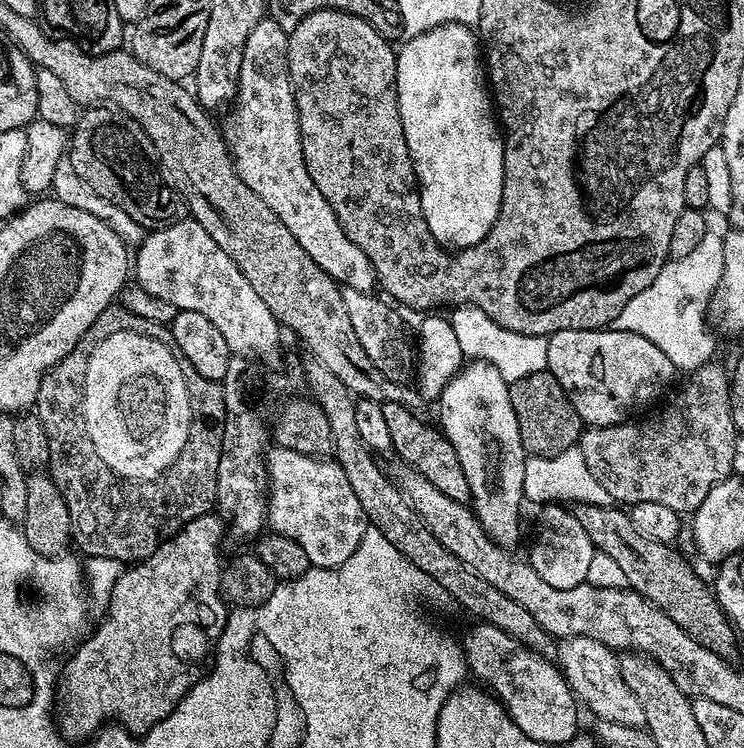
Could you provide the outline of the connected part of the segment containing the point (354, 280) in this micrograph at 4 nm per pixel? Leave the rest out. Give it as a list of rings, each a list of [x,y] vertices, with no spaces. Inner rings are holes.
[[[265,18],[259,20],[244,43],[242,54],[242,70],[240,81],[236,83],[236,99],[231,105],[228,117],[222,124],[222,135],[228,150],[232,154],[232,162],[236,172],[266,206],[294,234],[298,246],[306,250],[306,254],[332,280],[344,288],[353,288],[359,292],[371,293],[377,287],[376,271],[371,262],[362,254],[362,250],[342,230],[330,202],[322,198],[322,190],[314,186],[314,178],[310,178],[310,170],[306,170],[306,158],[302,154],[302,138],[296,113],[296,99],[292,89],[292,79],[288,69],[288,32],[276,20]]]

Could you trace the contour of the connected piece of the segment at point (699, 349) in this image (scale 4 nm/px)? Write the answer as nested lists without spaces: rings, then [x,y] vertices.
[[[708,230],[702,242],[686,258],[669,259],[646,290],[642,290],[642,294],[634,294],[634,298],[622,306],[622,314],[618,314],[614,326],[623,332],[650,338],[650,342],[654,342],[654,346],[674,362],[677,370],[691,374],[715,357],[712,355],[716,352],[717,333],[708,329],[708,320],[710,324],[712,296],[716,293],[723,269],[723,235],[719,231]]]

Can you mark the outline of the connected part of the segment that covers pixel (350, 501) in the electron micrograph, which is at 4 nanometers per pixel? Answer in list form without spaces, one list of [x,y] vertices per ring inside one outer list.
[[[277,446],[267,453],[266,465],[267,527],[275,535],[298,542],[317,568],[346,562],[362,542],[366,517],[342,466],[332,458],[307,456]]]

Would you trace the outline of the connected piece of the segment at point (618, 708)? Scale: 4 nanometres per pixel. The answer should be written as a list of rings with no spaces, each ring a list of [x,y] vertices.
[[[569,636],[558,644],[558,667],[568,679],[568,685],[578,695],[581,705],[584,704],[593,712],[596,720],[620,723],[622,726],[637,728],[644,724],[642,702],[626,686],[626,678],[620,669],[620,656],[607,648],[601,640],[585,636]]]

